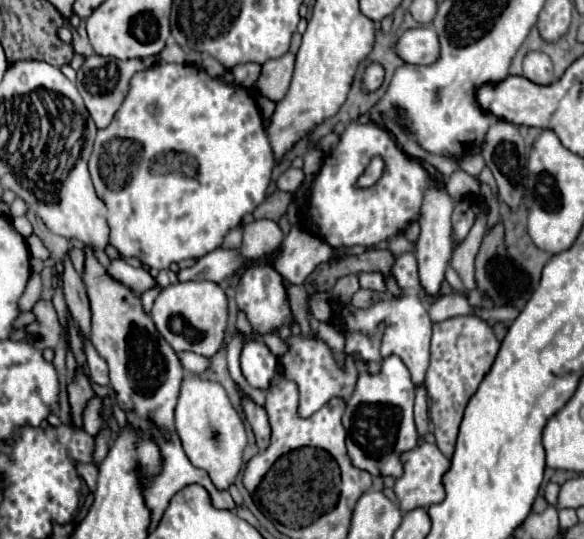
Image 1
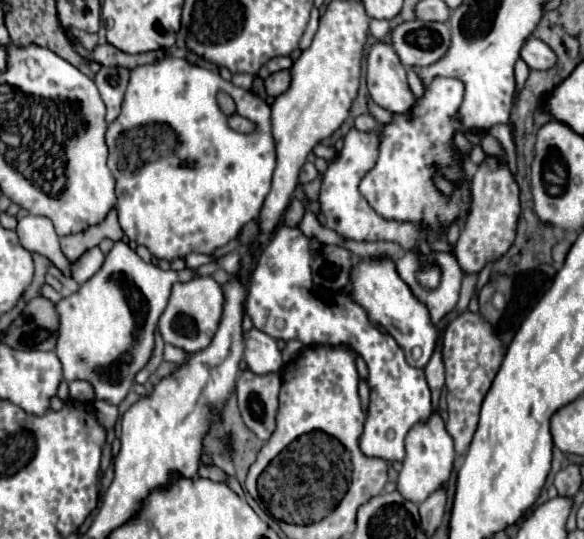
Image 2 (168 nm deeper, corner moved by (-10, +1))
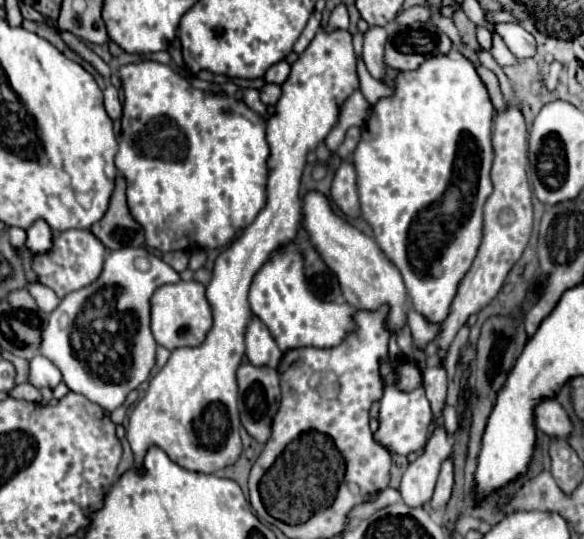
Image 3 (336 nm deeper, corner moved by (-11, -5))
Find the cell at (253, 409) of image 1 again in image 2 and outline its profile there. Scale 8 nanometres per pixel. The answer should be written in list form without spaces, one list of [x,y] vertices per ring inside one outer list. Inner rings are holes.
[[[244,370],[238,376],[236,396],[242,420],[262,442],[266,442],[274,432],[278,392],[280,376],[276,372],[260,376],[252,370]]]

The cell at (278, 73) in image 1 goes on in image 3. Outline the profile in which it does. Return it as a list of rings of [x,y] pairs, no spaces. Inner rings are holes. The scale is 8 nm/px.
[[[265,84],[261,88],[261,100],[263,100],[263,104],[277,104],[279,96],[281,96],[281,86],[279,84]]]

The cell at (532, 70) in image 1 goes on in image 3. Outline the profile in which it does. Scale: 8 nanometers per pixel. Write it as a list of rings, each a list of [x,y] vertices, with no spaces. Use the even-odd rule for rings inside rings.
[[[497,24],[493,26],[495,32],[503,38],[507,48],[517,56],[517,58],[531,58],[535,56],[535,38],[519,24]]]

